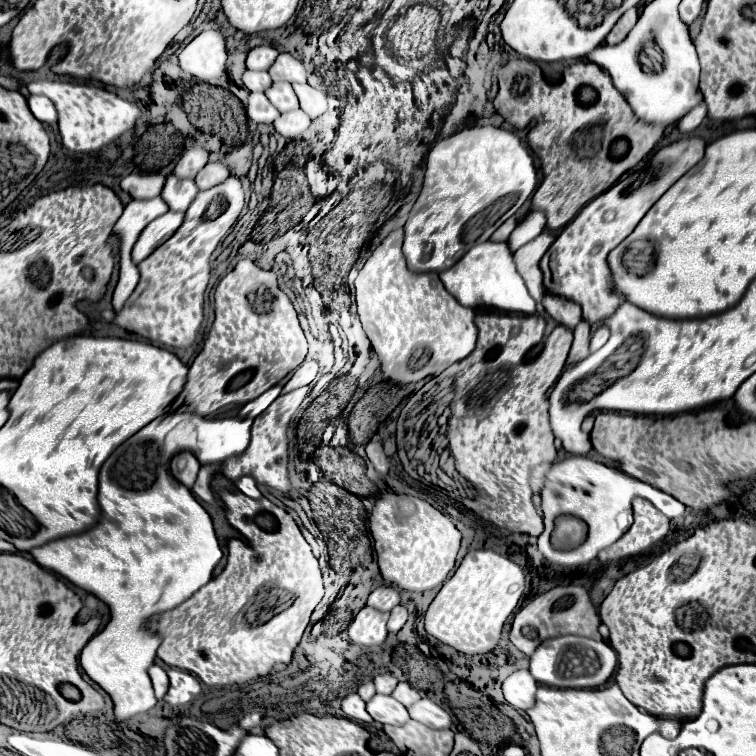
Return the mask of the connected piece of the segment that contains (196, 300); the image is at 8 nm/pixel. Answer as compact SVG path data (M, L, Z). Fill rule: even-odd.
M234 176L220 186L200 192L188 208L184 224L176 230L176 234L138 264L140 282L126 302L128 308L122 308L114 322L158 346L188 348L196 340L204 318L202 306L204 290L210 280L210 254L236 224L242 210L244 190L240 180ZM162 272L168 272L168 288L162 286Z

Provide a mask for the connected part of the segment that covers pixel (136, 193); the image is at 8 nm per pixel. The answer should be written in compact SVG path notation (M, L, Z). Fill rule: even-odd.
M130 174L122 178L120 188L128 192L132 198L146 200L146 198L160 196L164 182L166 182L166 176L162 174Z

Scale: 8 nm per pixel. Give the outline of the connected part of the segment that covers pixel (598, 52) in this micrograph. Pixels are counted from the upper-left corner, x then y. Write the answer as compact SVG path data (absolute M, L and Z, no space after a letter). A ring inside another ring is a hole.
M666 18L666 22L652 22L650 20L638 20L638 24L632 30L632 36L628 34L620 44L600 44L594 48L588 56L588 62L596 64L598 68L606 70L616 86L618 92L624 94L632 110L638 114L638 118L652 122L652 124L672 124L680 120L690 108L702 102L702 94L698 90L698 76L700 76L700 64L696 56L696 48L692 44L688 26L678 18ZM646 40L656 40L658 44L664 44L664 66L662 72L644 72L638 60L640 44L646 44Z

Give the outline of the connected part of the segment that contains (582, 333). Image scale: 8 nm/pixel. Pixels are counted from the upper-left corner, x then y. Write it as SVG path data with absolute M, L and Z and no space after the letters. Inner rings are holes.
M582 318L578 322L578 326L574 328L574 344L572 344L572 350L568 356L568 364L582 360L584 356L588 356L588 334L586 334L586 320Z

